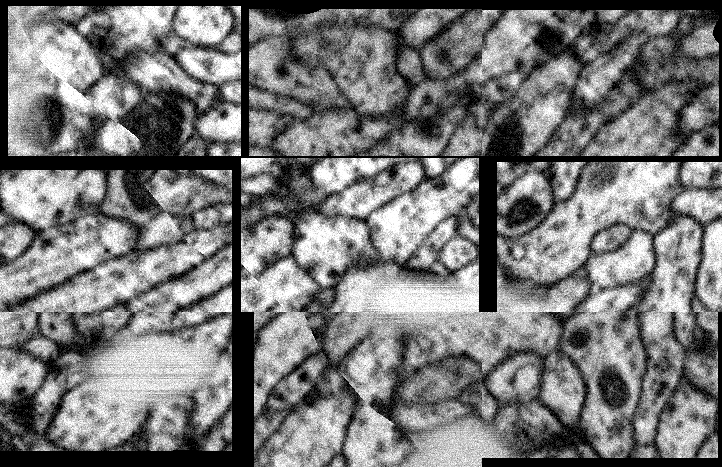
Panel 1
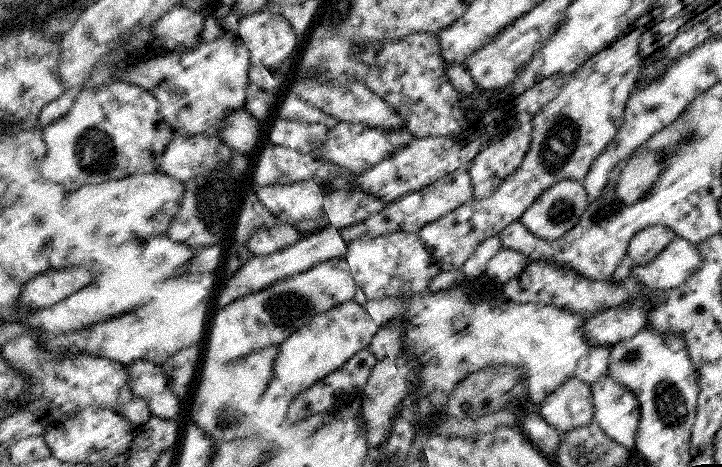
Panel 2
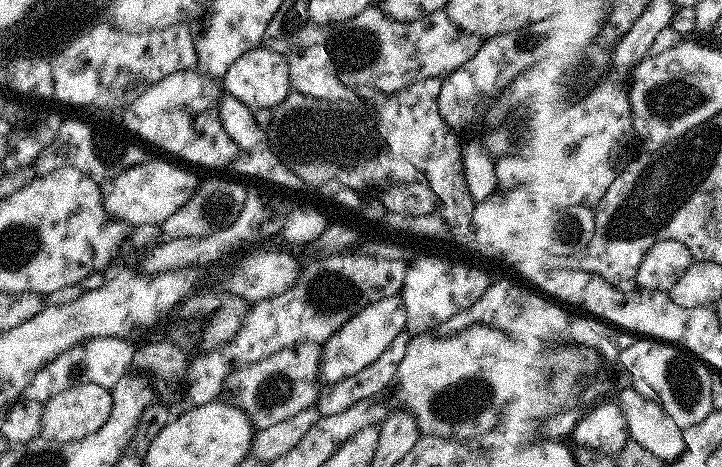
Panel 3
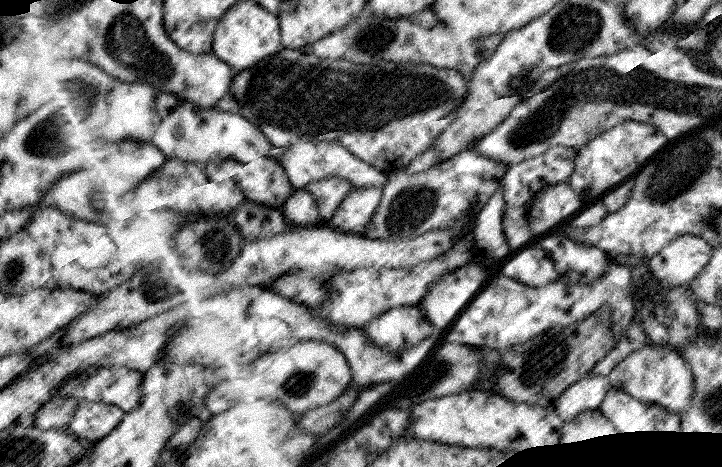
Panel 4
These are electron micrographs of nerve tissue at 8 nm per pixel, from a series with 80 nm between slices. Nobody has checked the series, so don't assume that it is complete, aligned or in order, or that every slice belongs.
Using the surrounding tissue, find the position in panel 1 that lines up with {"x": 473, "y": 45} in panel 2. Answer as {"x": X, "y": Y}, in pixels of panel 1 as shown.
{"x": 434, "y": 40}

